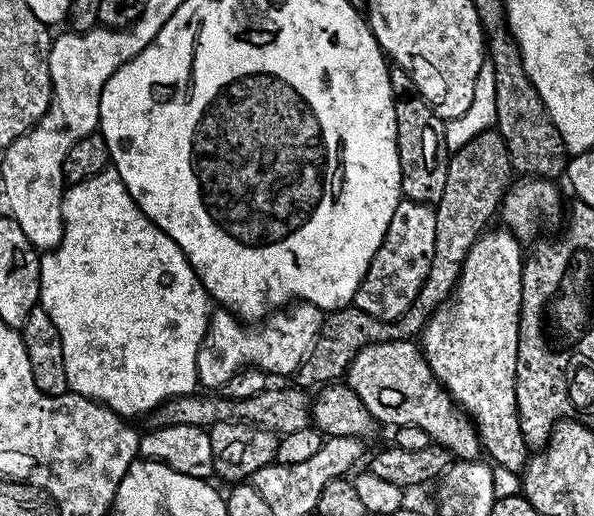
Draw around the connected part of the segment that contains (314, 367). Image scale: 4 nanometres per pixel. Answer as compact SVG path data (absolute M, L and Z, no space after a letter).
M496 128L478 133L463 148L451 153L448 166L447 183L444 194L435 206L436 243L432 252L429 274L424 287L404 316L396 321L381 321L378 317L368 316L354 305L329 311L322 321L321 331L306 361L295 371L295 385L305 390L314 390L343 379L356 352L368 343L388 343L392 340L411 341L419 337L431 316L449 301L457 287L458 277L462 274L463 262L471 245L483 233L486 224L499 213L502 199L513 185L514 169L506 141Z

